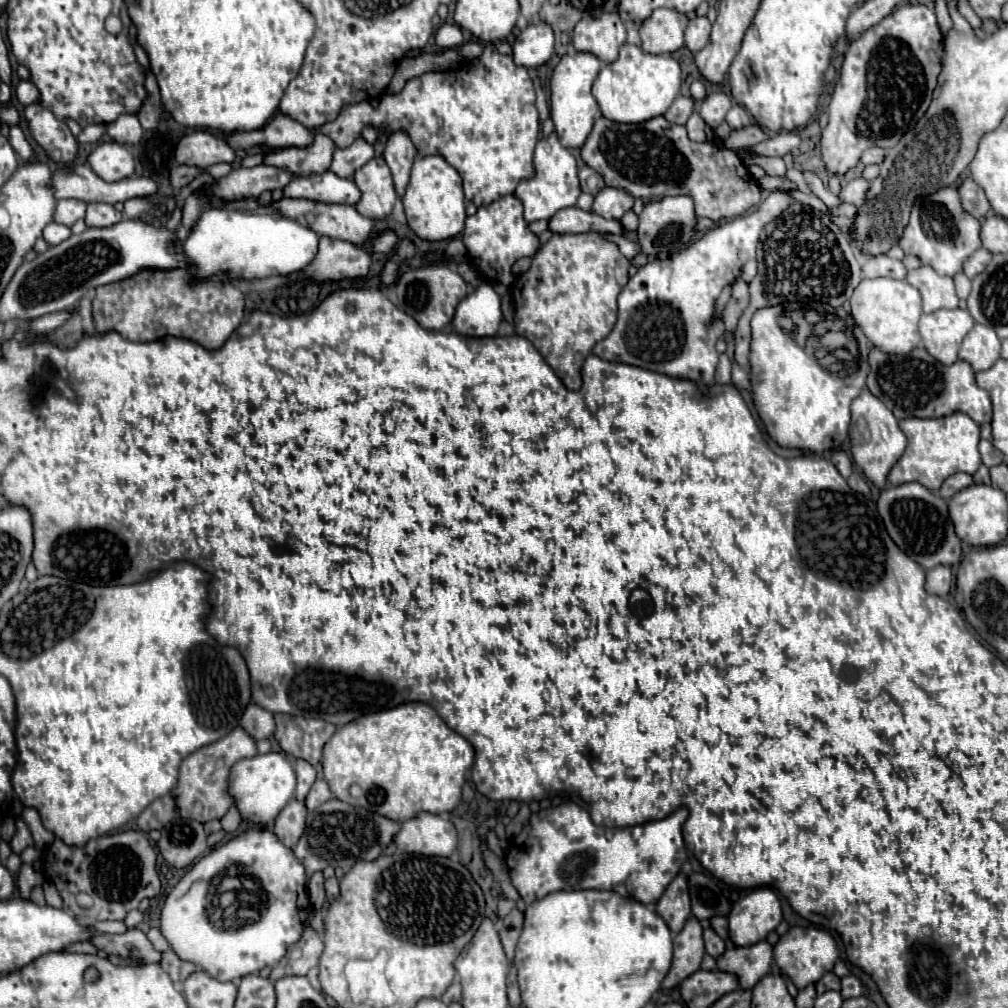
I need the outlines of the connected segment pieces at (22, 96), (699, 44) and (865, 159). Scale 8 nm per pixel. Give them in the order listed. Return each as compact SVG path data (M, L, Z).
M20 81L18 87L16 87L16 97L18 97L18 101L20 101L22 105L32 105L32 103L38 101L40 95L38 95L38 89L36 89L34 83L30 83L30 81Z
M696 17L694 21L690 21L686 27L686 47L692 53L698 53L708 43L710 29L712 29L712 23L706 17Z
M872 147L872 149L868 149L868 151L862 155L862 163L864 163L864 165L870 165L870 163L882 163L882 161L884 161L884 155L886 155L886 149Z

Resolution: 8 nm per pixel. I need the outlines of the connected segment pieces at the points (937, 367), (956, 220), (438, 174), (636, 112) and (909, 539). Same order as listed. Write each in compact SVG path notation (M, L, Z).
M876 347L868 355L870 373L866 385L874 397L878 397L896 419L906 417L944 417L956 411L970 415L978 425L992 421L990 393L980 389L974 379L974 371L966 361L954 365L942 365L924 347L916 347L908 355L890 355Z
M954 187L938 189L936 193L932 193L928 197L920 197L920 201L916 201L916 205L912 205L910 221L904 227L904 233L898 241L898 245L904 249L904 253L916 255L924 265L930 265L936 273L950 275L950 277L962 273L962 265L964 265L964 273L972 279L972 277L976 277L976 273L982 273L986 269L988 261L992 259L992 253L988 249L980 249L982 247L980 221L962 209L960 195Z
M440 155L418 157L412 165L412 177L402 197L404 211L408 217L410 229L426 241L442 241L456 237L464 229L466 205L462 191L462 177L458 171Z
M622 45L620 57L602 67L594 81L592 93L602 109L602 115L618 123L640 123L662 115L676 99L682 85L682 69L668 55L644 53L638 45Z
M904 483L884 489L878 499L878 513L892 541L896 541L896 545L926 571L936 565L956 565L960 561L962 541L948 515L948 503L920 483Z

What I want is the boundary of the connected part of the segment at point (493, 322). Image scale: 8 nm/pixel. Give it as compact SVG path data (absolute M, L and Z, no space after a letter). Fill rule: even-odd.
M480 285L456 307L454 329L464 337L494 337L500 321L500 295L490 285Z

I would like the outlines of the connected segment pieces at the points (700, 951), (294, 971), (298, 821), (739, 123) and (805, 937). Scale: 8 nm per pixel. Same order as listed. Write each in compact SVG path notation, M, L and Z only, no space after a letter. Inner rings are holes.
M690 917L680 933L674 935L674 959L668 975L662 981L662 989L672 989L680 985L686 977L700 969L704 957L702 925L696 917Z
M308 927L304 931L302 941L298 945L290 947L288 955L272 969L270 979L278 981L286 975L306 975L312 967L318 965L322 949L324 949L324 943L322 943L320 935L312 927Z
M292 799L276 817L274 823L274 833L280 837L280 841L286 847L294 847L300 839L300 835L304 833L304 825L306 825L306 805L304 801Z
M732 105L732 109L730 109L728 115L726 115L726 123L728 123L732 129L742 129L742 127L750 125L752 119L750 119L750 115L748 115L748 111L746 111L744 107Z
M792 927L780 941L774 945L774 961L786 973L798 989L804 989L810 983L816 983L824 973L832 971L838 959L838 945L828 931L816 927Z

